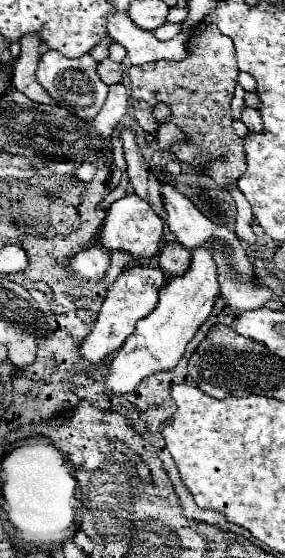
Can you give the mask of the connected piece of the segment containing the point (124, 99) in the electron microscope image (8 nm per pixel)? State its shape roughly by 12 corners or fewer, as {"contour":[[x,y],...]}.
{"contour":[[124,83],[110,85],[108,99],[92,125],[112,141],[126,115]]}

